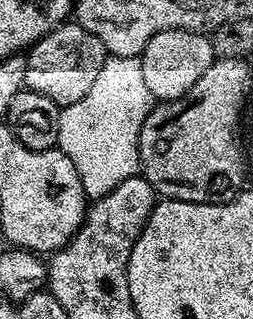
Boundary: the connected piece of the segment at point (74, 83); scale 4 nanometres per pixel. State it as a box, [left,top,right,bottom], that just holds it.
[24,24,103,108]

